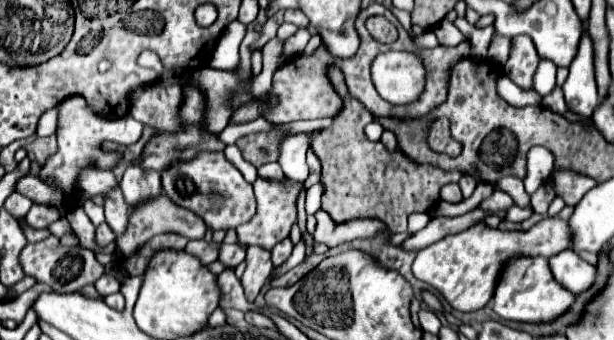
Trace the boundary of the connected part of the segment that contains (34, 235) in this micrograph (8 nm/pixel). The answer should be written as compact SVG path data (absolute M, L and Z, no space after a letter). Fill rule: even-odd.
M20 219L18 223L20 223L20 227L22 227L24 235L28 237L28 243L38 243L38 241L42 241L42 239L50 237L48 229L32 229L32 227L30 227L30 225L28 225L24 219Z

